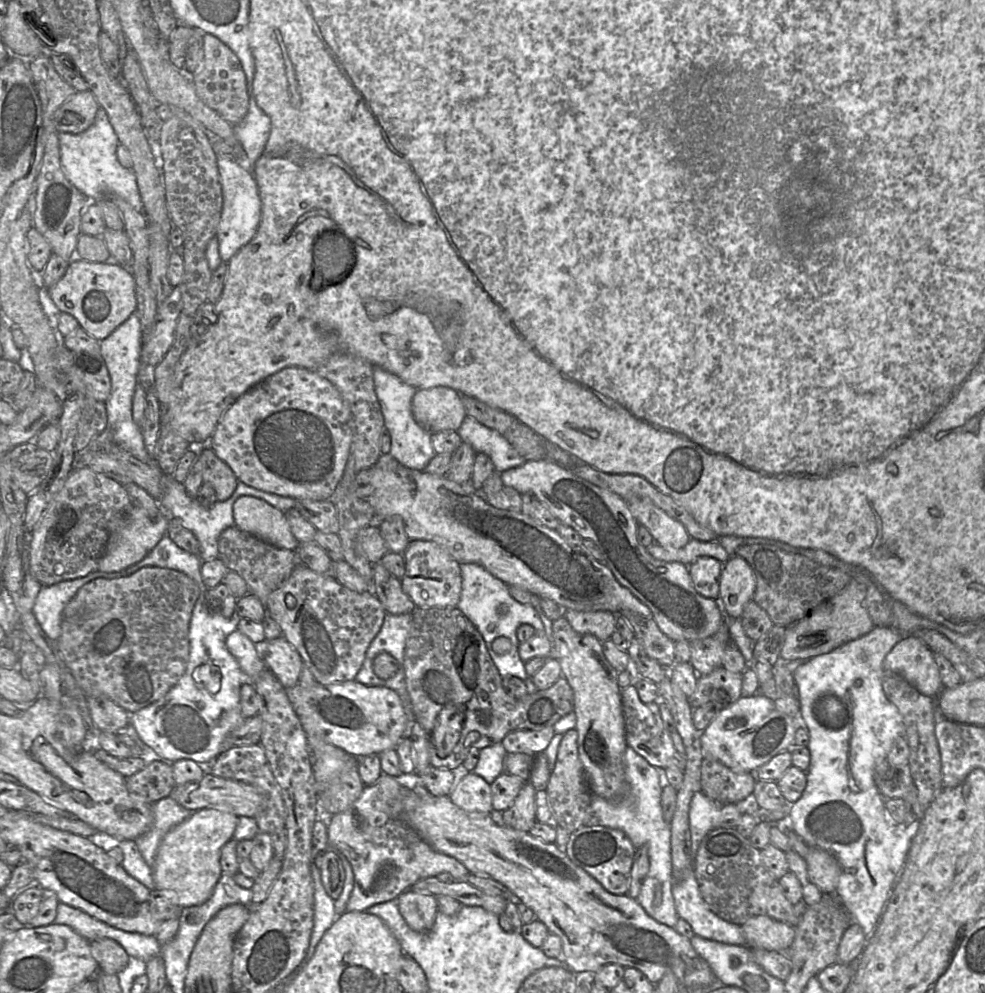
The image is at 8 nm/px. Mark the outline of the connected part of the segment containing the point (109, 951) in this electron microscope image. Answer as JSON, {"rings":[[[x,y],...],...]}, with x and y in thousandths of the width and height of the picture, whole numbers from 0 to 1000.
{"rings":[[[104,945],[91,948],[92,960],[98,968],[101,978],[120,981],[129,972],[131,962],[117,947]]]}

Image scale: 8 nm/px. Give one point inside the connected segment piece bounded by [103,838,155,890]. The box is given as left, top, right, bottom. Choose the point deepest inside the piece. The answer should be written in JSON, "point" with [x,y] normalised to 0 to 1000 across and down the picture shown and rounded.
{"point":[136,870]}

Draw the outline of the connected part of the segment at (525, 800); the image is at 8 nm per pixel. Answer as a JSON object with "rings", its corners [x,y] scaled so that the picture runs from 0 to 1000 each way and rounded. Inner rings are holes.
{"rings":[[[535,787],[516,815],[510,819],[501,816],[498,821],[518,834],[537,838],[544,828],[543,801],[544,795]]]}

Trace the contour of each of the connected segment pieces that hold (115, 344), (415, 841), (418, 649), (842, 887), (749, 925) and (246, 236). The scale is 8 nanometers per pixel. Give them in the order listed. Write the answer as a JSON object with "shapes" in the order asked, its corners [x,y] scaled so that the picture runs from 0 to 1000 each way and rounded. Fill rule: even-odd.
{"shapes":[[[[136,313],[121,326],[109,339],[101,342],[102,355],[109,369],[113,394],[107,403],[109,426],[115,437],[115,444],[139,462],[148,466],[157,466],[150,456],[142,429],[135,423],[134,404],[143,373],[144,331],[142,321]]],[[[392,778],[387,779],[384,785],[377,791],[371,791],[370,795],[364,802],[364,804],[351,816],[348,818],[333,822],[332,825],[332,840],[333,840],[333,853],[339,855],[344,861],[348,861],[356,870],[358,879],[359,879],[359,892],[356,899],[356,902],[353,906],[351,917],[373,917],[373,915],[381,910],[393,908],[395,906],[402,906],[404,902],[416,895],[419,890],[429,884],[443,883],[449,878],[457,879],[462,886],[471,886],[475,881],[475,875],[464,865],[450,860],[442,856],[435,848],[426,843],[426,841],[416,833],[411,827],[411,815],[410,815],[410,806],[411,803],[415,800],[416,795],[413,794],[410,789],[408,789],[407,782],[399,782]]],[[[421,611],[411,651],[410,676],[413,696],[416,701],[419,724],[431,736],[435,746],[437,770],[442,773],[468,777],[469,769],[480,754],[509,748],[513,741],[523,735],[550,735],[561,732],[571,722],[583,716],[583,698],[573,682],[552,695],[537,697],[529,703],[517,700],[510,689],[510,681],[503,671],[493,648],[480,627],[465,611]],[[454,711],[464,711],[472,719],[467,744],[460,756],[452,763],[444,759],[440,749],[440,732],[447,716]]],[[[888,630],[881,638],[876,639],[870,644],[867,644],[863,647],[860,647],[850,653],[848,653],[847,655],[839,658],[839,659],[835,659],[835,660],[830,660],[828,662],[825,662],[821,665],[819,665],[814,671],[812,671],[806,678],[805,678],[805,683],[807,686],[807,689],[810,693],[810,698],[811,698],[811,707],[812,707],[812,720],[811,720],[811,724],[812,724],[812,728],[813,730],[817,730],[818,733],[821,736],[821,749],[820,749],[820,754],[822,756],[822,770],[820,772],[820,775],[818,776],[819,779],[819,785],[818,785],[818,794],[815,797],[813,803],[803,811],[803,815],[800,821],[800,827],[798,830],[800,830],[803,835],[815,846],[815,848],[820,852],[820,853],[825,853],[825,854],[830,854],[837,857],[842,858],[843,860],[845,860],[850,867],[852,868],[852,870],[854,871],[854,873],[856,874],[856,878],[852,883],[852,887],[851,887],[851,891],[849,894],[849,898],[847,899],[850,904],[854,907],[854,909],[857,911],[857,913],[862,917],[862,919],[864,920],[865,923],[865,927],[871,930],[878,942],[881,942],[881,944],[885,944],[890,933],[892,930],[892,924],[895,922],[899,911],[906,901],[906,897],[909,893],[909,891],[911,890],[914,881],[918,875],[919,869],[920,869],[920,865],[921,865],[921,861],[922,861],[922,857],[924,854],[924,850],[926,847],[926,836],[925,834],[920,833],[919,831],[914,831],[911,830],[909,828],[907,828],[905,826],[905,824],[903,823],[899,814],[898,814],[898,805],[896,804],[892,794],[890,793],[890,791],[888,790],[887,787],[887,771],[888,771],[888,767],[891,763],[896,763],[896,762],[901,762],[907,747],[914,741],[919,741],[920,738],[920,734],[919,734],[919,730],[918,730],[918,726],[917,723],[914,719],[914,717],[912,716],[911,712],[906,709],[902,703],[899,702],[897,696],[896,696],[896,692],[895,692],[895,682],[896,682],[896,678],[897,678],[897,666],[898,663],[901,661],[901,659],[906,655],[906,653],[914,646],[916,645],[920,639],[925,639],[925,638],[918,638],[914,635],[912,635],[911,633],[907,632],[907,631],[892,631],[892,630]]],[[[779,921],[760,924],[752,935],[761,955],[799,959],[807,945],[807,934]]],[[[220,156],[220,167],[226,201],[220,240],[223,259],[225,263],[231,264],[259,237],[265,221],[265,201],[256,172],[247,169],[239,160],[225,156]]]]}

